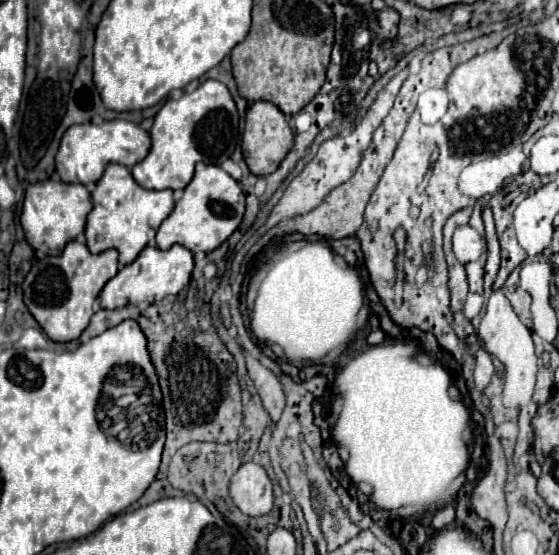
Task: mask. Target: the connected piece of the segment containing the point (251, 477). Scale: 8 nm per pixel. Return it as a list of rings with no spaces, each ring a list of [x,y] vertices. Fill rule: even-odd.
[[[254,461],[244,463],[230,483],[230,497],[234,499],[234,505],[250,515],[260,517],[266,515],[272,509],[272,481],[264,467],[260,467]]]

